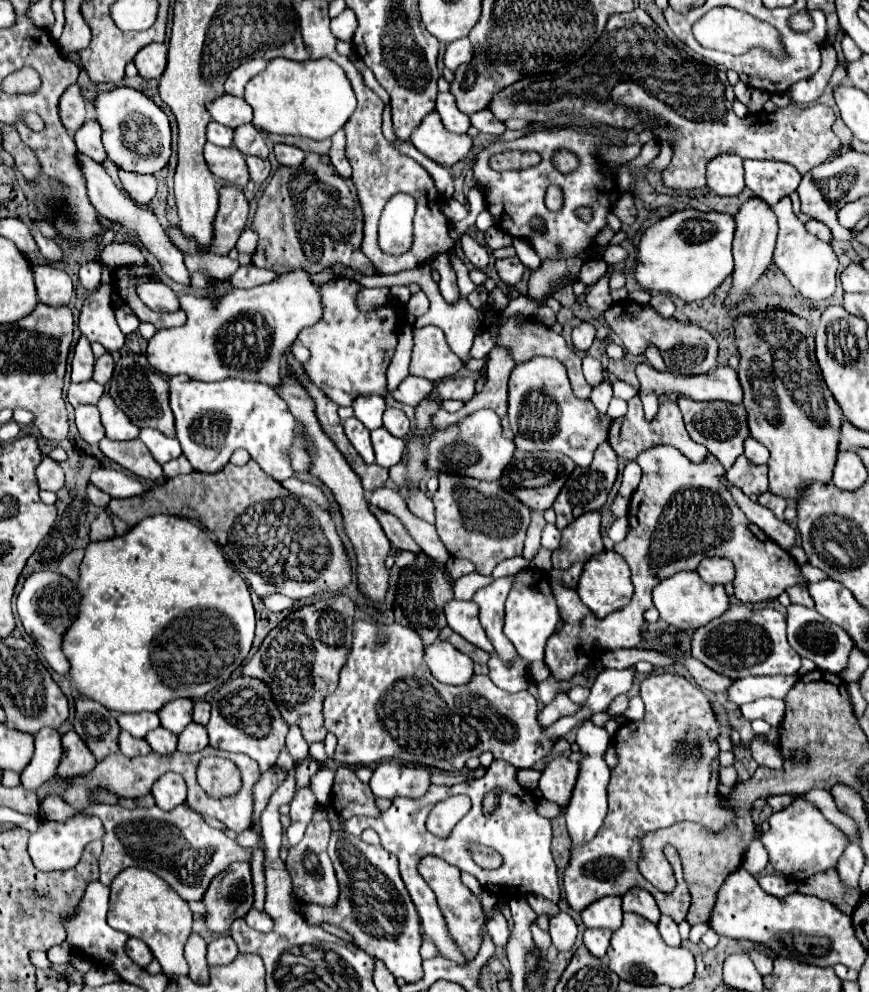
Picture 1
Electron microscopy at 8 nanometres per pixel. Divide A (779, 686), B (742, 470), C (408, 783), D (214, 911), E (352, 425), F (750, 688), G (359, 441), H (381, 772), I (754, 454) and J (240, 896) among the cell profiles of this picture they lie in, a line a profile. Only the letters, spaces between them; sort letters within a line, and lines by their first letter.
A F
B
C H
D J
E G
I

